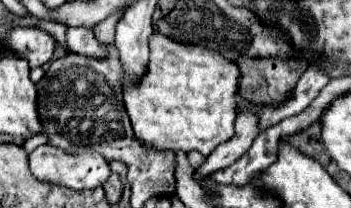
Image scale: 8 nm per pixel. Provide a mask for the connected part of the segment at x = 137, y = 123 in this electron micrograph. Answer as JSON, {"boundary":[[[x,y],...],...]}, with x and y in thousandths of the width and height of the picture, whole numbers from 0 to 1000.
{"boundary":[[[462,168],[427,178],[422,351],[393,418],[365,418],[353,380],[353,495],[382,639],[399,678],[444,716],[570,726],[593,745],[627,688],[667,659],[667,572],[678,524],[684,332],[575,216],[519,216]]]}

